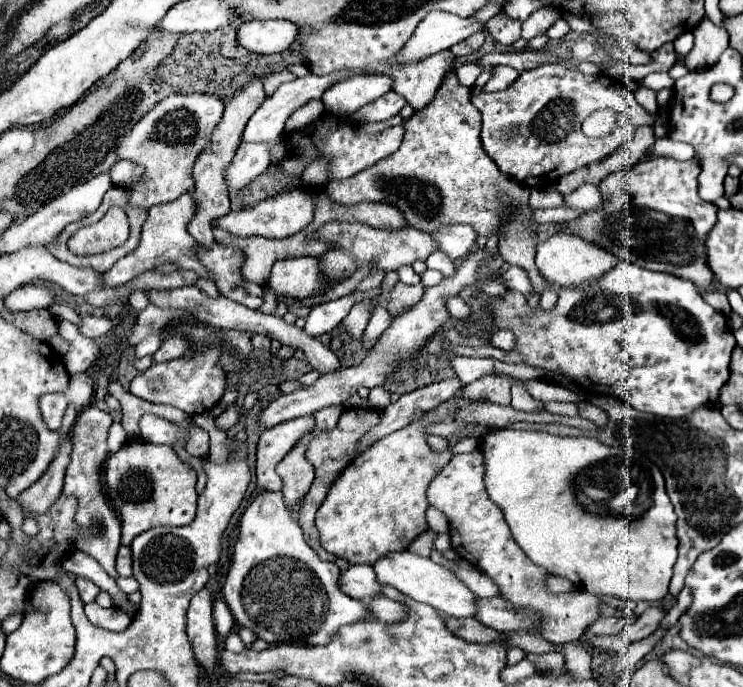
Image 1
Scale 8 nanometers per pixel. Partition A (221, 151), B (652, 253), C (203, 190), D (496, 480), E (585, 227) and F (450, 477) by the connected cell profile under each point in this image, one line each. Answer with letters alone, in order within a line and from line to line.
A C
B E
D
F

